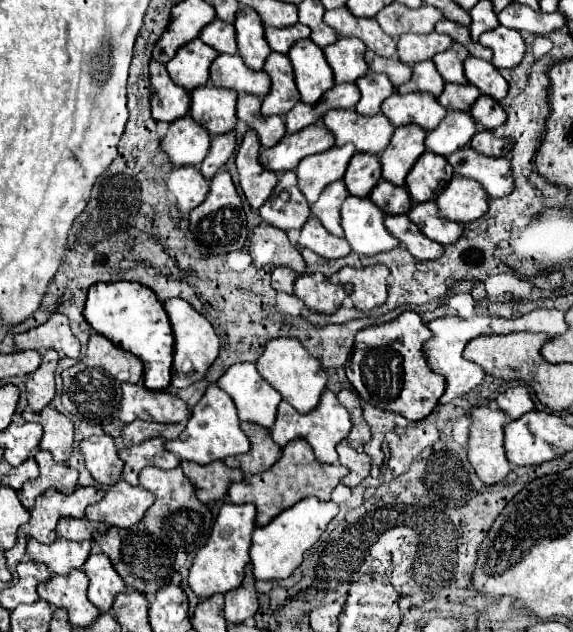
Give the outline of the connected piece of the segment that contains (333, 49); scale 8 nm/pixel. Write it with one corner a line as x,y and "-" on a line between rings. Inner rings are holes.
340,38
334,44
324,48
324,56
334,72
334,82
356,82
360,76
368,72
368,64
364,62
366,46
358,38

